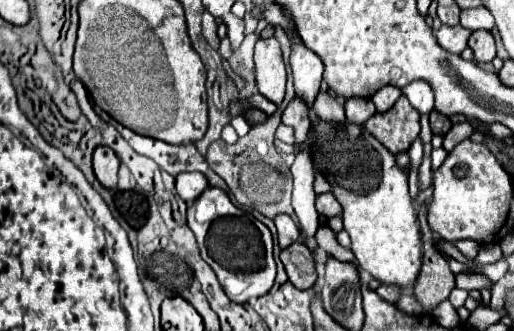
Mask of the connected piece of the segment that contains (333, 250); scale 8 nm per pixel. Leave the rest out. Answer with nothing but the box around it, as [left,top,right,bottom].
[315,226,355,264]

